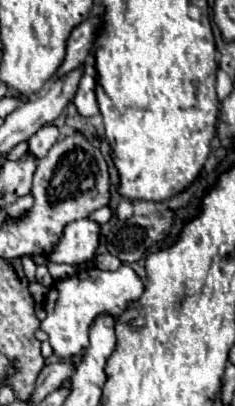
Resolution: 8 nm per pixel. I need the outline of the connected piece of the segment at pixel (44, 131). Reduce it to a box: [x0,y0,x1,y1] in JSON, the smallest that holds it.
[29,124,59,158]

